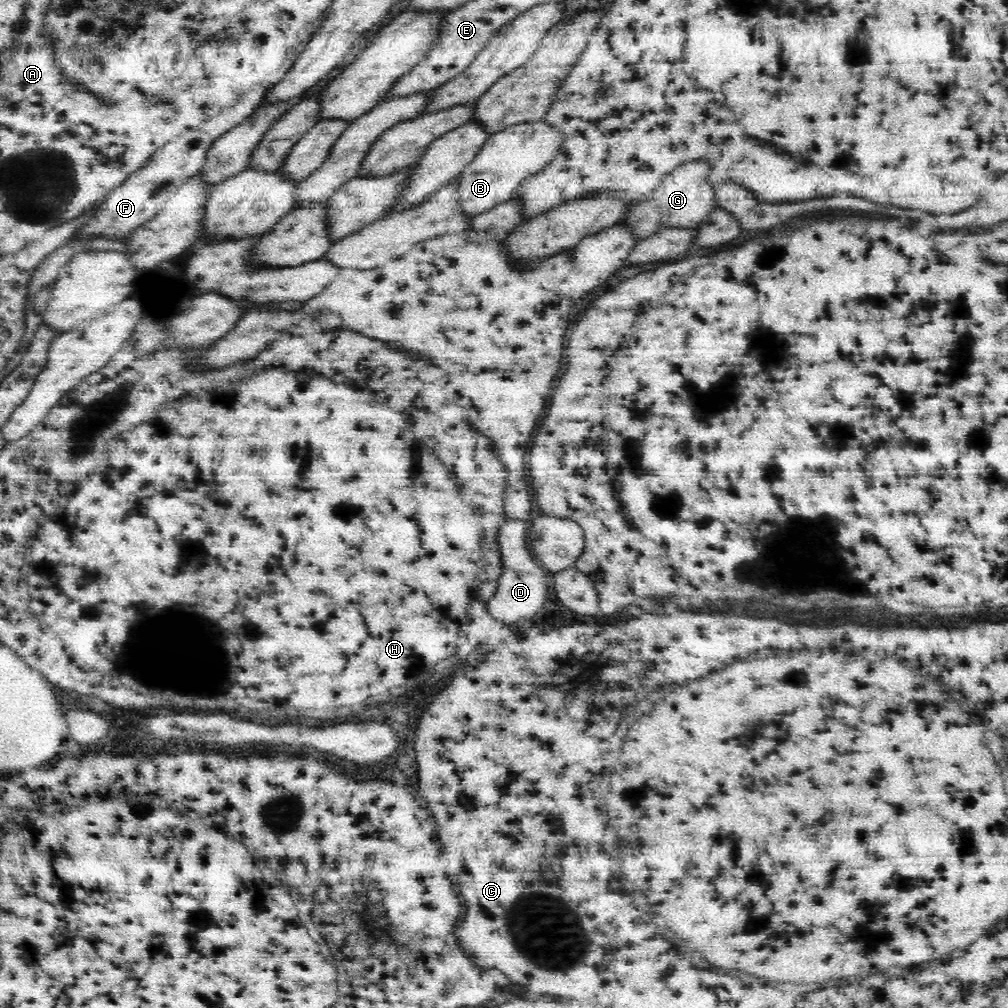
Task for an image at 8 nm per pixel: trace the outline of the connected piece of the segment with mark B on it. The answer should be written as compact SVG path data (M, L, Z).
M544 120L515 124L496 131L456 179L458 209L474 216L510 200L524 180L538 174L554 160L562 142L564 133Z

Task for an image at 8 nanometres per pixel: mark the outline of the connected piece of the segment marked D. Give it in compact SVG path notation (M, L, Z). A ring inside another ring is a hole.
M508 517L498 534L498 544L502 550L502 576L496 586L494 598L488 602L488 610L496 620L506 624L518 622L522 618L532 618L536 612L542 610L548 594L548 578L528 551L527 531L522 519L512 520Z

